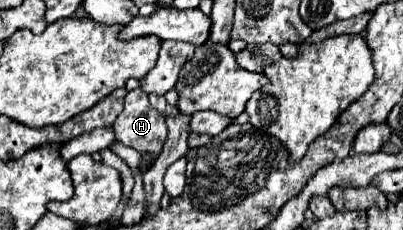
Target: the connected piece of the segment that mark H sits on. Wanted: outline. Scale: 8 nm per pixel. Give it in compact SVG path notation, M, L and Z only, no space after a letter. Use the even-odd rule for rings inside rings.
M143 90L127 92L125 108L113 128L119 142L151 156L159 156L167 138L165 118L149 104Z

